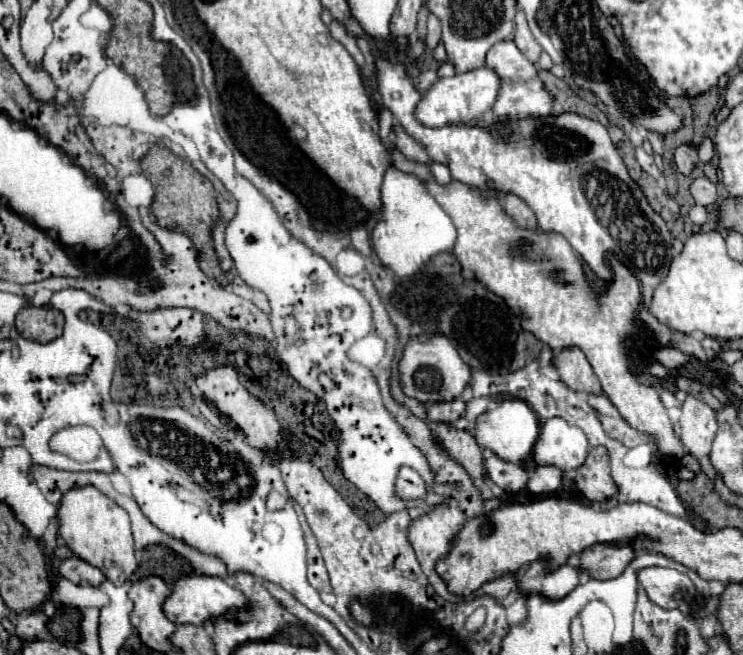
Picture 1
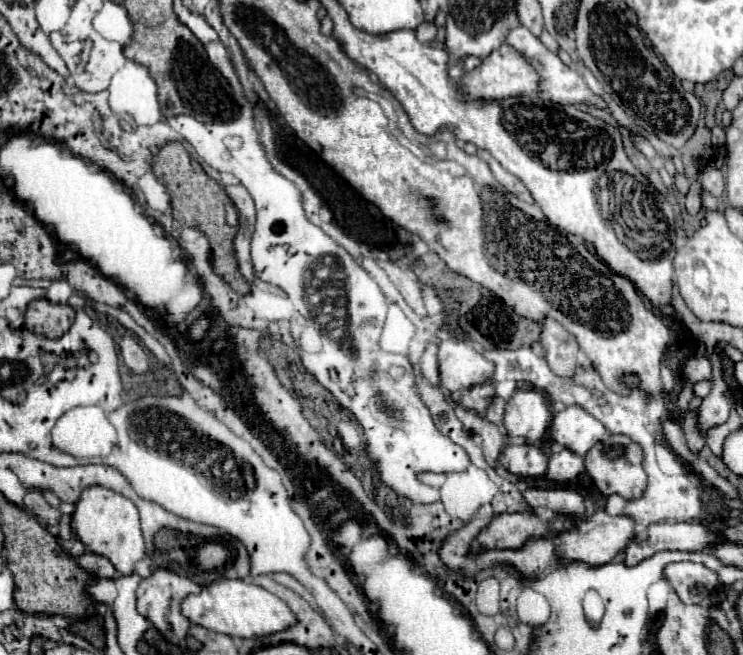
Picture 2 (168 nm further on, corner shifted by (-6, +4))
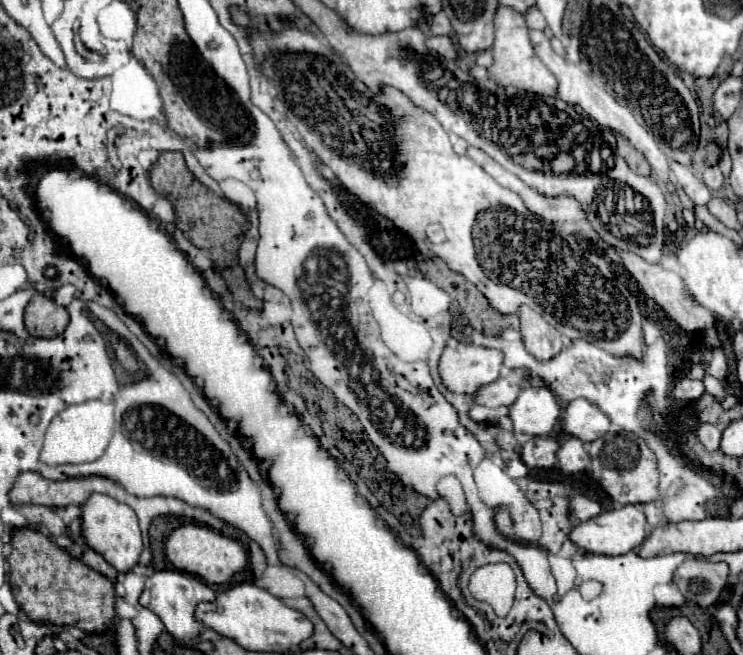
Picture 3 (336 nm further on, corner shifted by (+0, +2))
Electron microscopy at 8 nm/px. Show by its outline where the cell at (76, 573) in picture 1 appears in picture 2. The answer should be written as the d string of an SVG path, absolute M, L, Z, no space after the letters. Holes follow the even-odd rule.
M84 553L84 555L80 555L80 557L78 557L78 565L80 565L86 573L90 573L92 577L96 577L96 579L110 579L110 577L114 577L114 573L116 573L114 565L112 565L106 557L94 555L94 553Z

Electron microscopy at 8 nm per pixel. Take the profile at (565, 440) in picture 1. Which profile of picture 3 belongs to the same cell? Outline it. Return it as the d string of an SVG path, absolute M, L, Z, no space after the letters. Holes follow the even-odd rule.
M574 399L564 411L564 431L582 439L596 441L610 427L610 419L588 399Z

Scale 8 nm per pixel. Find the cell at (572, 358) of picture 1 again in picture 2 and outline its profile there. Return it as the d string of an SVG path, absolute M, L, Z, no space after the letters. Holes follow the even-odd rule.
M544 319L540 343L546 351L546 361L556 375L572 377L578 371L578 341L558 321Z

